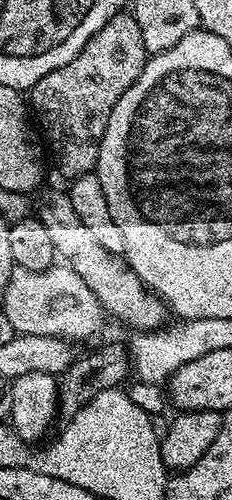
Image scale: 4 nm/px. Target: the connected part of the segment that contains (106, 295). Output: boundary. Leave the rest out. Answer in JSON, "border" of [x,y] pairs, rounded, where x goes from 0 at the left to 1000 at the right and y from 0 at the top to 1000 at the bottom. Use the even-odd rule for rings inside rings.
{"border":[[[276,382],[228,384],[181,404],[168,438],[203,468],[220,468],[220,484],[259,518],[332,542],[375,572],[392,572],[392,584],[427,596],[440,618],[466,630],[474,624],[496,638],[560,648],[573,660],[690,658],[716,646],[707,640],[737,632],[737,624],[711,602],[629,576],[556,534],[552,520],[444,500],[409,468],[392,468],[392,460],[341,444],[341,428],[323,428],[323,412],[306,412],[306,396]]]}

